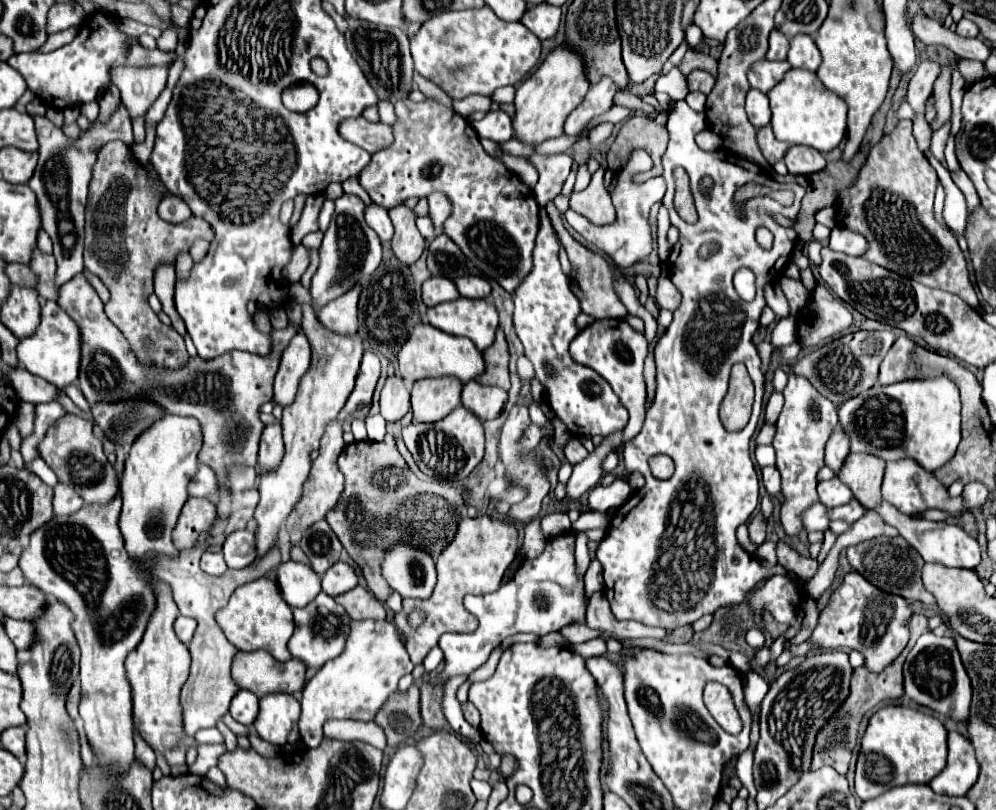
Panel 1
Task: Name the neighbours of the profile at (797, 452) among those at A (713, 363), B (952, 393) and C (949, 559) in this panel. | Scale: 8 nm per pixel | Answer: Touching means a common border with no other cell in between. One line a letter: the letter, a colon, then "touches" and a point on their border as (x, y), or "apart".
A: apart
B: touches (837, 416)
C: apart

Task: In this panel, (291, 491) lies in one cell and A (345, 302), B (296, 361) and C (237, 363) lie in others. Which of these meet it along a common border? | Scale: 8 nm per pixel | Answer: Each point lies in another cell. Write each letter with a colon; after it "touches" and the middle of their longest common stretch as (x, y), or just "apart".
A: touches (330, 329)
B: touches (305, 372)
C: touches (301, 314)

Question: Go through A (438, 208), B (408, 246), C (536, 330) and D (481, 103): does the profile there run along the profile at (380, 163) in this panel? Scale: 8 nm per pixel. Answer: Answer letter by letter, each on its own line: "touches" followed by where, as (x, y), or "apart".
A: touches (448, 198)
B: touches (395, 206)
C: touches (532, 252)
D: touches (458, 112)

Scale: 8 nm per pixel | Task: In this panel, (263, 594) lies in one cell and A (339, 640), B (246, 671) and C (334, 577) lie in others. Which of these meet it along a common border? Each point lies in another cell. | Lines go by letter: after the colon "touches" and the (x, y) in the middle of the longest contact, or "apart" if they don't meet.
A: touches (292, 633)
B: touches (268, 652)
C: apart

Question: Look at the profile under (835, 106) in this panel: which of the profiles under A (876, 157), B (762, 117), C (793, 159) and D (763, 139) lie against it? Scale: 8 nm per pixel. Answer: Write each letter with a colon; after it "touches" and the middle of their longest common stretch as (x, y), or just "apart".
A: apart
B: touches (769, 107)
C: touches (808, 146)
D: touches (778, 138)

